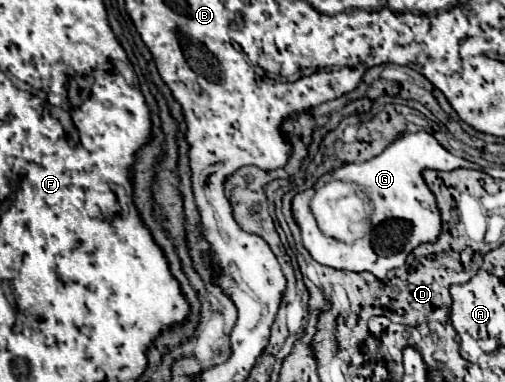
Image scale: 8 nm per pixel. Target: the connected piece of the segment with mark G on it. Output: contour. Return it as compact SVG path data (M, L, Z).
M426 131L398 135L398 139L394 139L378 157L366 161L366 165L346 163L340 169L322 175L326 177L324 181L328 179L344 179L344 181L330 181L318 187L314 197L310 199L310 209L308 205L296 205L294 195L292 215L302 231L302 245L320 265L354 273L368 271L382 281L386 279L386 273L390 269L402 267L402 263L406 261L406 257L414 247L418 247L420 243L436 241L440 233L440 213L436 207L436 199L426 187L422 171L424 169L454 171L458 167L466 169L474 167L480 170L480 167L472 165L470 161L448 153Z

